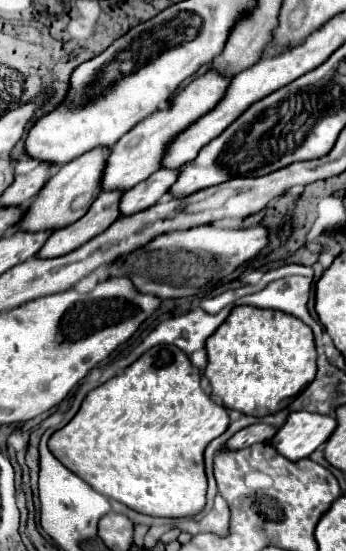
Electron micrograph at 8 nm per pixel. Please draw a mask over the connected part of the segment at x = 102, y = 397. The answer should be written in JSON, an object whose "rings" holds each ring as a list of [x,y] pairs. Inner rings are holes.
{"rings":[[[155,346],[139,360],[87,394],[73,420],[49,438],[51,454],[99,494],[135,512],[163,518],[195,516],[205,506],[207,480],[203,470],[205,446],[229,426],[227,410],[215,404],[199,386],[201,372],[191,366],[177,346]]]}

